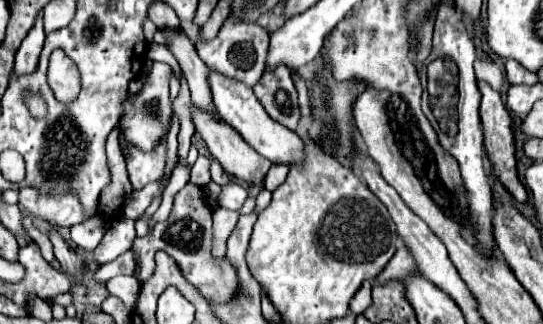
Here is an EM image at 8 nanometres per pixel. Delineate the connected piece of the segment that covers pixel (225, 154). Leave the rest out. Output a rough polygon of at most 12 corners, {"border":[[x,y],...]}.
{"border":[[192,107],[196,131],[228,175],[262,187],[272,163],[220,117]]}

